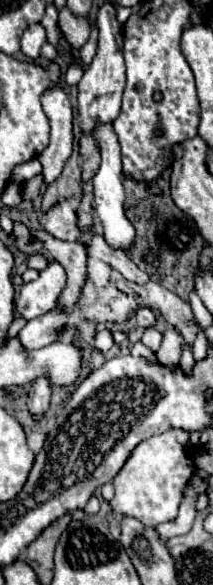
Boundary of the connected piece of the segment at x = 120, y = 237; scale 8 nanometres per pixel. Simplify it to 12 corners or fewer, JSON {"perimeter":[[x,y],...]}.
{"perimeter":[[111,123],[91,131],[101,155],[93,207],[107,243],[123,251],[135,229],[125,217],[121,151]]}

